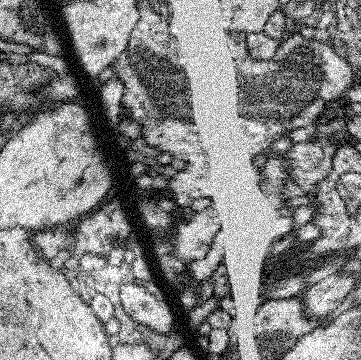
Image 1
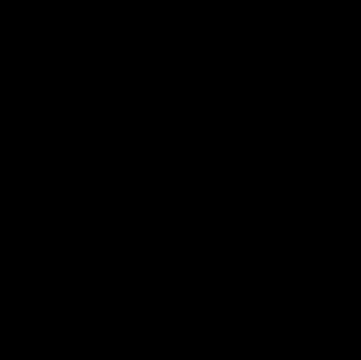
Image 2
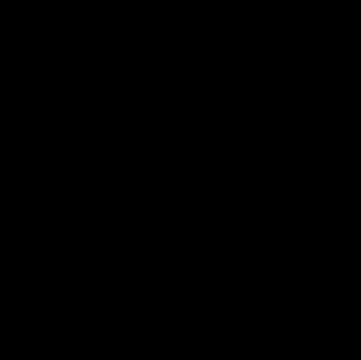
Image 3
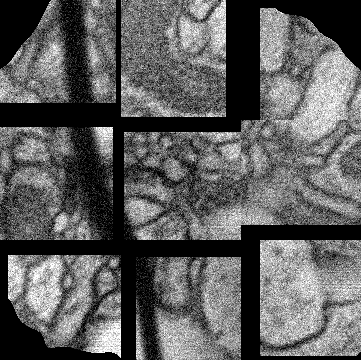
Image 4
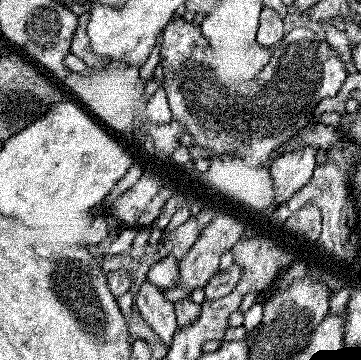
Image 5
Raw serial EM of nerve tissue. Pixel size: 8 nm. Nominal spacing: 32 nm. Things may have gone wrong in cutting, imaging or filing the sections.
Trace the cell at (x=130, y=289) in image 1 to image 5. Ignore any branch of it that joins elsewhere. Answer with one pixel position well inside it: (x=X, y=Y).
(x=161, y=317)

